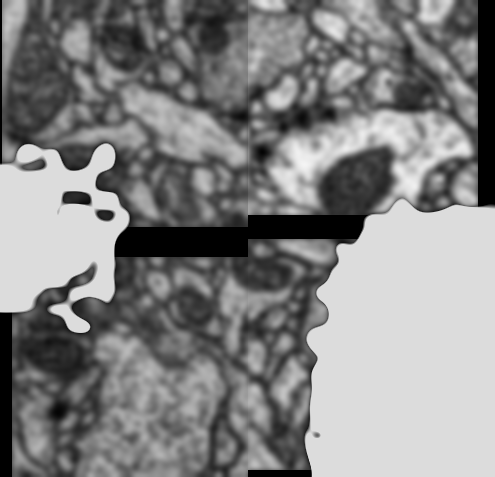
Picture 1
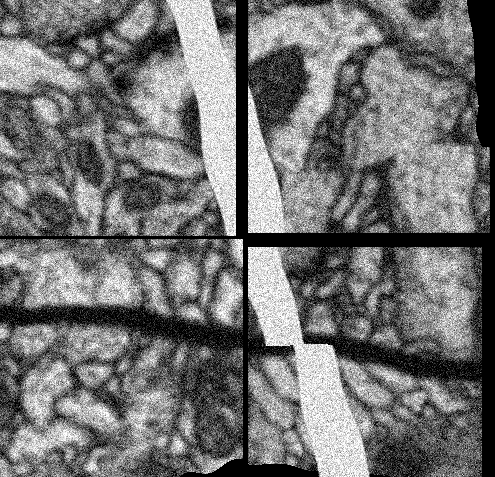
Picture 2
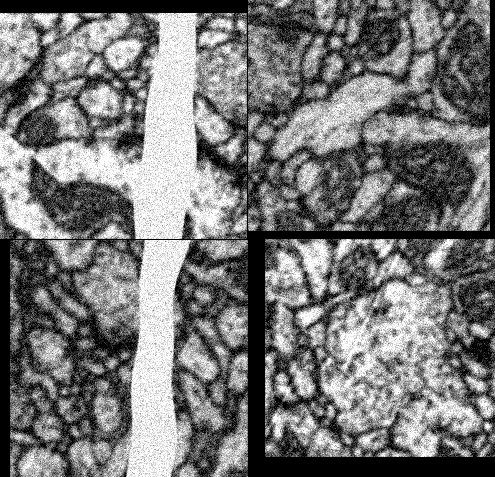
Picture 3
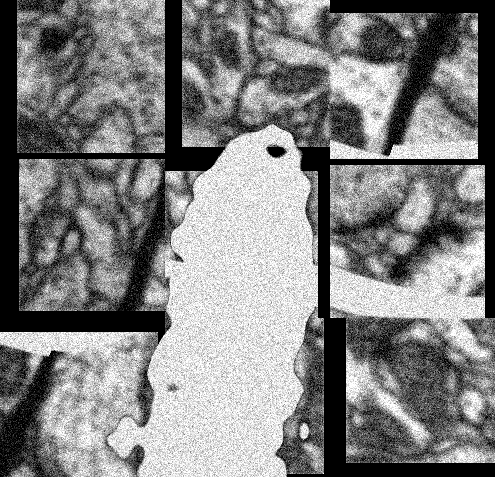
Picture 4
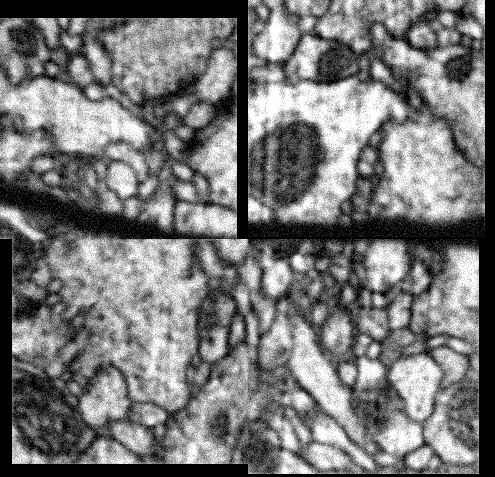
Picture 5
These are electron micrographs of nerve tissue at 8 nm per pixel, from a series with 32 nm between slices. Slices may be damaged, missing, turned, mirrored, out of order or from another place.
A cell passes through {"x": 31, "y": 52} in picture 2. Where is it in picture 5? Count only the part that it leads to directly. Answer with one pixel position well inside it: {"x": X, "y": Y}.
{"x": 35, "y": 104}

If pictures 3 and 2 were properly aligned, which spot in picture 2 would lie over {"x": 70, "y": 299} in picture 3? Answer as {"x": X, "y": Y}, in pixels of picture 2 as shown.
{"x": 344, "y": 197}

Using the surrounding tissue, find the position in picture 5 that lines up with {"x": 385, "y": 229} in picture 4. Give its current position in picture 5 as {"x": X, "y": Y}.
{"x": 185, "y": 100}

